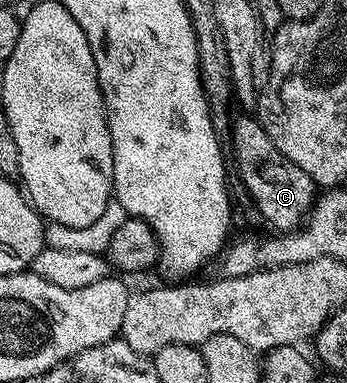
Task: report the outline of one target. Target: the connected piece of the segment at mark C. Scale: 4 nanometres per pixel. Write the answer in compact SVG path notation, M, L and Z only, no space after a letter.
M243 113L243 116L236 118L234 122L231 124L231 145L230 150L232 152L235 151L235 163L239 166L239 171L237 171L238 178L242 179L243 184L245 185L245 189L248 193L251 194L251 201L252 204L258 209L260 220L265 224L268 223L268 228L274 229L276 232L279 233L290 233L300 227L303 226L305 220L310 216L312 207L315 206L315 201L317 198L317 184L313 182L313 180L309 177L309 173L305 173L305 169L301 169L297 165L293 165L293 161L289 161L289 157L285 157L280 153L277 149L277 145L273 145L273 137L269 137L269 133L265 133L265 129L260 125L258 118L252 117L251 119L249 116L250 114Z

